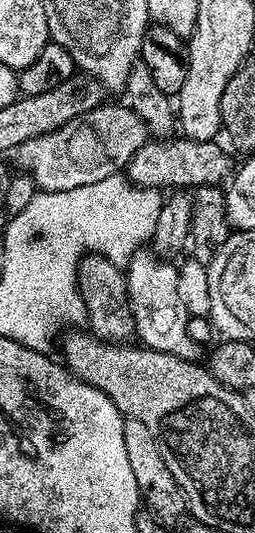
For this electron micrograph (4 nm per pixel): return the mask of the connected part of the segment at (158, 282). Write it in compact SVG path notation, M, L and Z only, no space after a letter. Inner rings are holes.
M142 250L129 259L127 265L127 294L129 313L133 315L135 336L144 347L178 356L184 360L200 361L202 345L187 334L189 311L177 301L177 268L152 250Z

